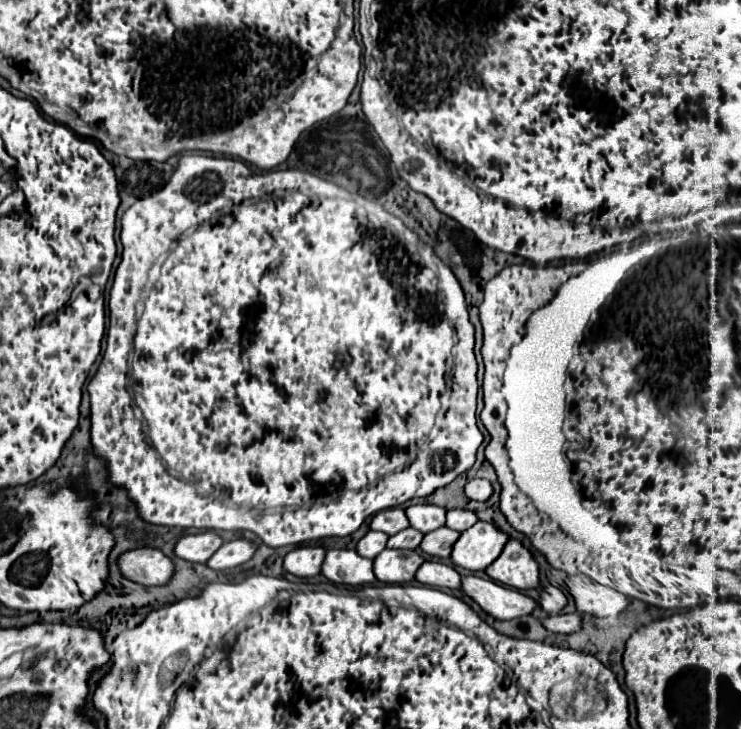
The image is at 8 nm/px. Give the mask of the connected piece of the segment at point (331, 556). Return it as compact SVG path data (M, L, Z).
M327 550L321 564L321 574L333 584L375 584L375 576L371 576L371 560L355 554L355 550Z

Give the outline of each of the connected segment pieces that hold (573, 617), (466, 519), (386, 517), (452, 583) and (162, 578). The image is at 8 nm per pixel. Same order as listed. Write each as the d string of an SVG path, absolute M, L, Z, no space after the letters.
M551 614L543 620L539 620L543 628L555 634L571 634L577 628L581 628L581 616L579 614Z
M449 510L445 526L451 528L451 530L463 532L469 526L473 526L475 522L477 522L477 518L475 518L475 514L471 514L471 510Z
M403 508L381 510L371 520L371 530L379 530L379 532L385 532L389 536L397 534L399 530L403 530L407 526L409 526L409 522L407 522L407 516L405 516Z
M423 562L419 570L415 572L415 582L433 586L433 588L459 588L461 586L461 576L455 572L453 566L443 564L443 562Z
M135 548L127 550L117 558L123 578L143 586L163 586L173 576L173 562L157 548Z

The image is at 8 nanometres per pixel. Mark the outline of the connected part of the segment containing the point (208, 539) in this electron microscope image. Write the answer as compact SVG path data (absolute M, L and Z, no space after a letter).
M203 532L203 534L189 534L181 536L177 544L173 546L173 554L177 558L183 558L187 562L207 562L211 554L223 544L223 540L215 532Z

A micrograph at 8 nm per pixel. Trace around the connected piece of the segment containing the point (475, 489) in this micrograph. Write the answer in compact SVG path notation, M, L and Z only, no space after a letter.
M473 478L465 484L465 496L469 500L487 500L491 496L491 484L481 478Z

